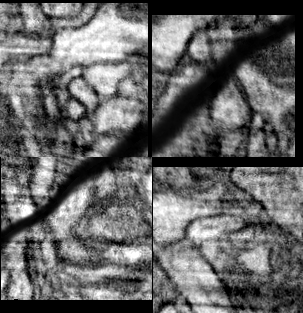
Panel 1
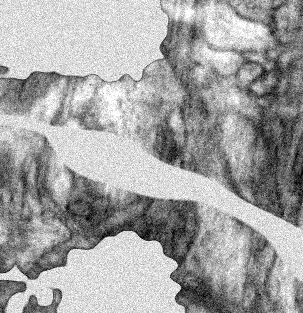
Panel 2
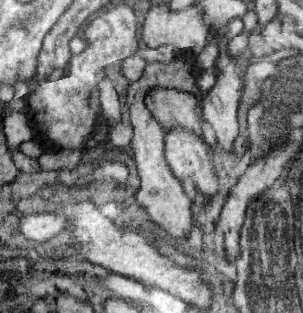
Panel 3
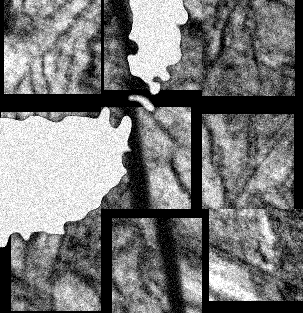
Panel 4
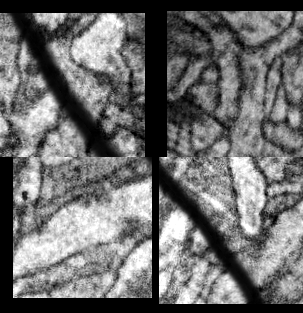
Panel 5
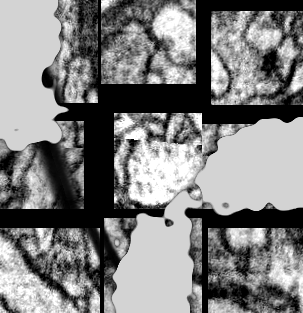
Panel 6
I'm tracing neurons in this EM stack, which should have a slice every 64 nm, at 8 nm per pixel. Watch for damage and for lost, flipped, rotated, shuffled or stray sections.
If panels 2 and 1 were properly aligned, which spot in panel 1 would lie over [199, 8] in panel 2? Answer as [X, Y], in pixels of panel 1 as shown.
[128, 22]

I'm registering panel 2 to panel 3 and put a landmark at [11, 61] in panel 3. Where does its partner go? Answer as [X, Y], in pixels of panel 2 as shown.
[34, 106]

